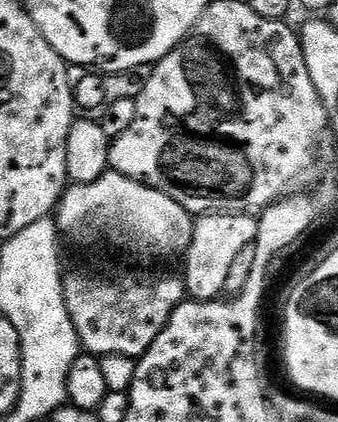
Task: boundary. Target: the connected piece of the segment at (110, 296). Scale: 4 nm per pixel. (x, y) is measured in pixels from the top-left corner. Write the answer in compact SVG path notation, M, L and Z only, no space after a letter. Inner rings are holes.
M71 275L63 281L63 296L69 309L69 317L77 329L77 335L84 352L96 357L124 355L138 360L157 341L157 333L165 329L173 309L185 302L187 286L175 275Z

